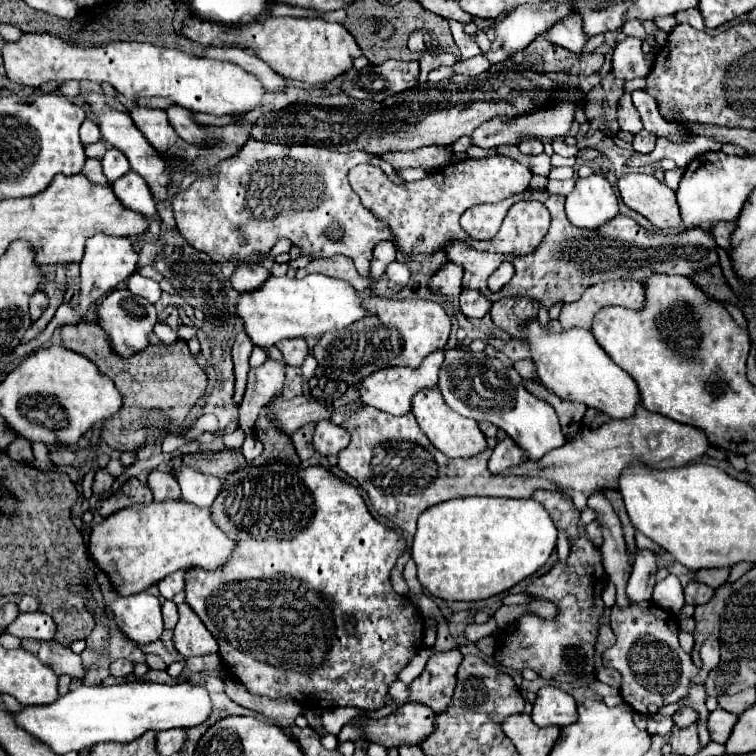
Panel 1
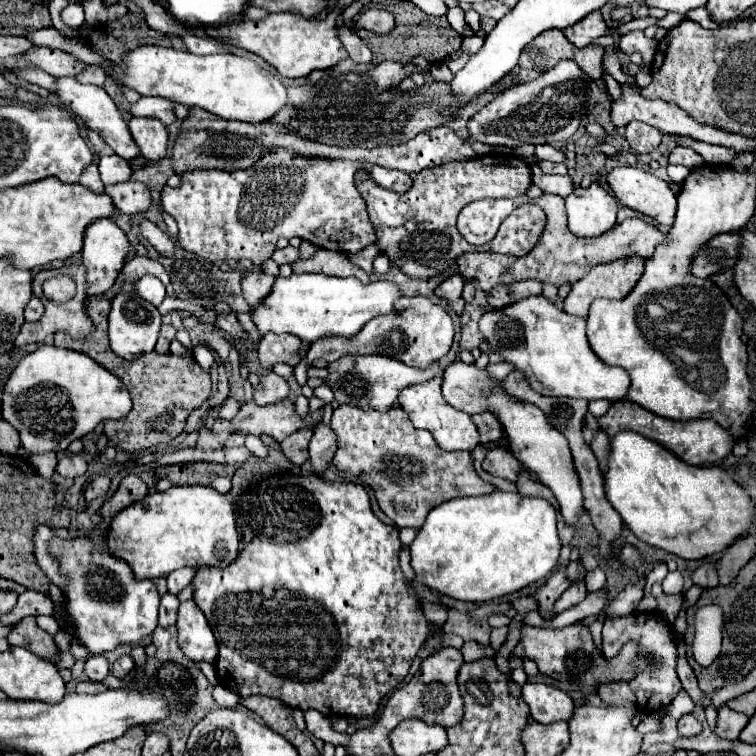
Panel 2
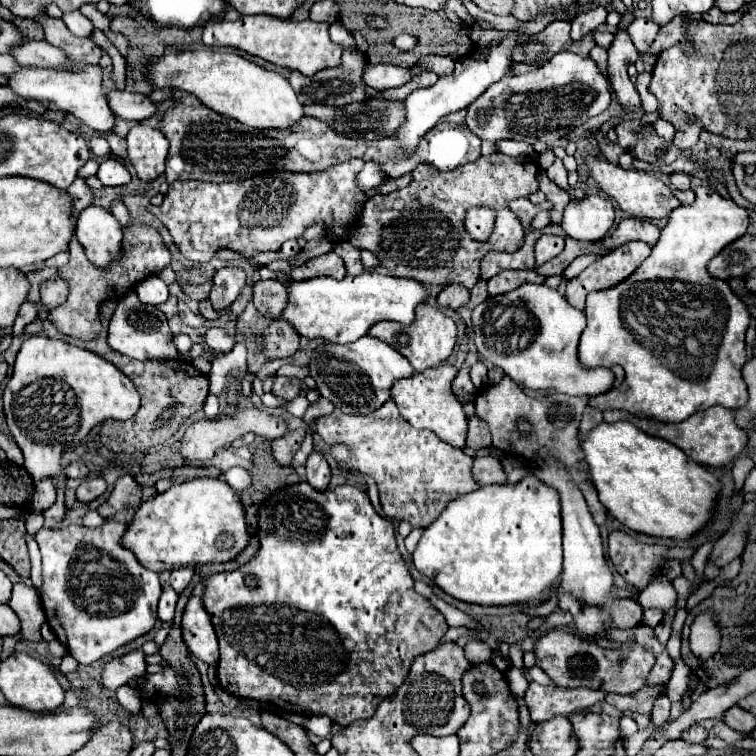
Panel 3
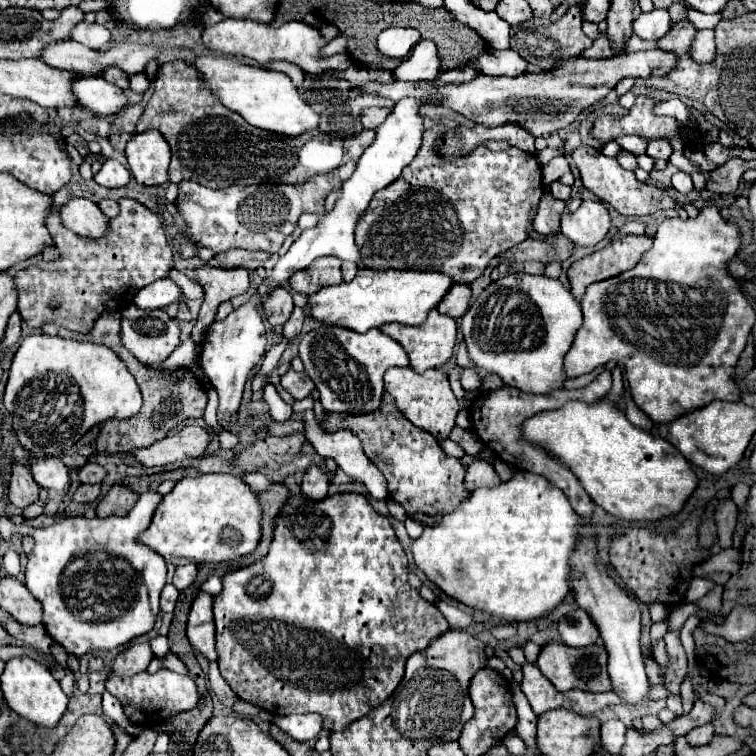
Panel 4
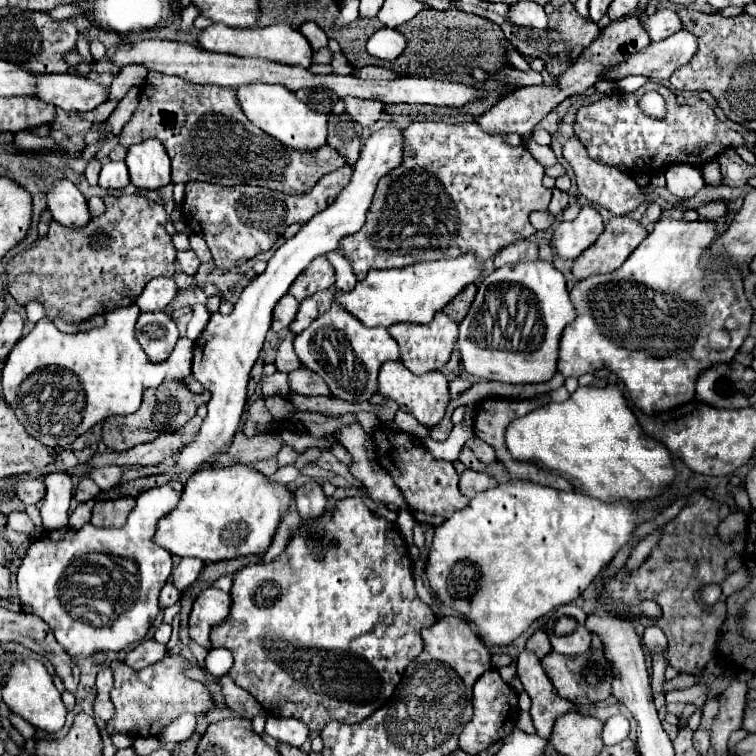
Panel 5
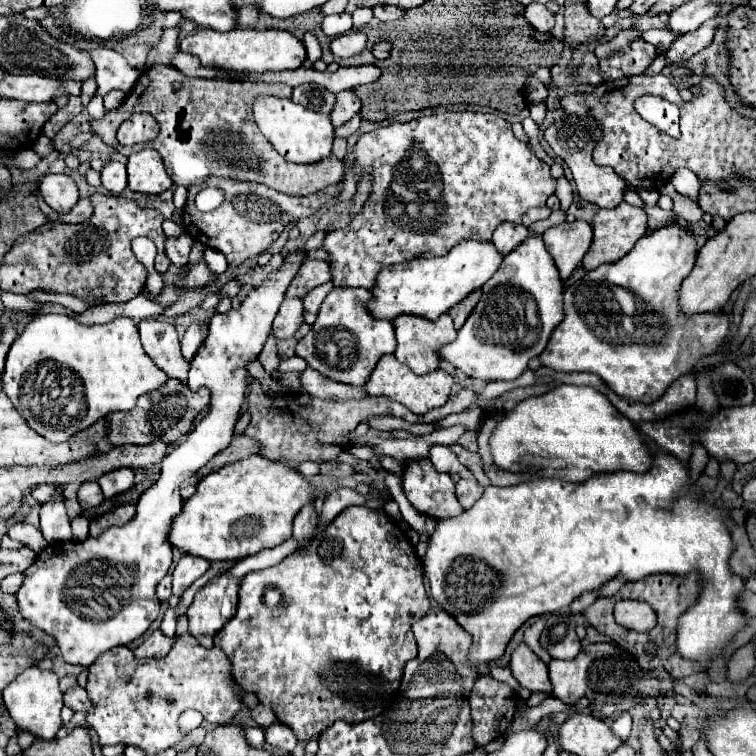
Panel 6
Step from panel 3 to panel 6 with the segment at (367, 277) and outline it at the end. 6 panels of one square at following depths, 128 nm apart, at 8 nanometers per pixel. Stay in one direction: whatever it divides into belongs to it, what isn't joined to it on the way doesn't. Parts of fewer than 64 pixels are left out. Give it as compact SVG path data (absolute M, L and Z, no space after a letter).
M462 240L454 246L446 256L438 258L416 258L392 268L380 270L372 292L372 300L368 302L368 312L376 320L394 320L400 314L412 314L428 320L436 320L440 314L448 312L454 304L464 300L470 292L482 288L490 276L502 264L502 256L494 248L492 242L476 242L476 240Z

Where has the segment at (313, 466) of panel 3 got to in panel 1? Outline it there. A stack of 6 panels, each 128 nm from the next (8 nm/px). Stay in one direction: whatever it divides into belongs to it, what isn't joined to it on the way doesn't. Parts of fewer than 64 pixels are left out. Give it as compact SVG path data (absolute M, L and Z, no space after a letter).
M320 420L320 424L316 424L316 432L314 432L314 448L324 454L338 454L340 450L344 450L350 444L350 434L344 426L336 426L330 420Z

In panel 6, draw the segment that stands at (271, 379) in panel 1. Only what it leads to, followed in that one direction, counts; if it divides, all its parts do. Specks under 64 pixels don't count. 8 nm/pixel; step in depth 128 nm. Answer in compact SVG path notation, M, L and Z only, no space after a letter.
M306 368L300 374L300 382L302 382L304 392L308 392L310 396L320 398L320 400L352 400L352 398L358 400L358 398L368 396L364 392L364 388L354 388L350 384L328 380L326 376L322 376L320 372L316 372L312 368Z

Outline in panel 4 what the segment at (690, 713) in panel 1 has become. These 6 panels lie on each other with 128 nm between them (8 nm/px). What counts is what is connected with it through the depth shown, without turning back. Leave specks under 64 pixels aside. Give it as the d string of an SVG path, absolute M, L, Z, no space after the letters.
M706 724L706 726L700 726L700 728L692 730L692 732L688 732L686 734L686 742L690 746L704 746L704 744L708 744L712 740L712 736L714 736L712 724Z

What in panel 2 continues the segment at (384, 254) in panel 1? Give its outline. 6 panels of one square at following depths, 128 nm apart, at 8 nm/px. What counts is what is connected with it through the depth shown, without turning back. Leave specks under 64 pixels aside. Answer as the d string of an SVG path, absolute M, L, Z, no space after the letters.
M370 244L368 248L364 248L360 254L356 254L356 256L348 256L356 266L360 266L364 272L368 272L368 274L372 274L374 272L374 268L372 268L372 264L374 264L374 258L380 254L380 248L376 248L376 244Z

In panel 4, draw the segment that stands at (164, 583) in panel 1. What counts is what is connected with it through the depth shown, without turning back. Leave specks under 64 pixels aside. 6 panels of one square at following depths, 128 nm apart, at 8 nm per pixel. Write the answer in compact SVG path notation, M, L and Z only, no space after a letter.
M184 564L184 566L178 566L176 568L176 572L174 572L174 586L178 588L178 590L184 590L184 588L188 588L192 582L194 582L194 578L196 578L196 564Z

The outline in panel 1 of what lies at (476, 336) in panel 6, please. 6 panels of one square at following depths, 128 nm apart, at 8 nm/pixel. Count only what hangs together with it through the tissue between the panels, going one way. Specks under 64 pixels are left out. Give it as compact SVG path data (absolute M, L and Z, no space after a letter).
M530 320L524 328L524 334L526 334L524 344L530 348L532 360L536 362L538 368L538 380L548 390L552 390L564 400L582 402L588 408L596 408L598 412L614 420L632 416L632 412L640 404L638 386L628 376L628 372L624 372L610 360L610 356L600 348L590 330L572 328L554 334L550 330L544 330L538 320Z

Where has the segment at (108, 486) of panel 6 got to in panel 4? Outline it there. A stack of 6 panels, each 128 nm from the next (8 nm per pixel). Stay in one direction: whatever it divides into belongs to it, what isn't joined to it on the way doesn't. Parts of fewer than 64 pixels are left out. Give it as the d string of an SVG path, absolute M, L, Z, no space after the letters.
M86 462L80 470L78 470L78 478L80 482L88 482L88 484L100 484L106 476L106 470L98 464L92 464L92 462Z

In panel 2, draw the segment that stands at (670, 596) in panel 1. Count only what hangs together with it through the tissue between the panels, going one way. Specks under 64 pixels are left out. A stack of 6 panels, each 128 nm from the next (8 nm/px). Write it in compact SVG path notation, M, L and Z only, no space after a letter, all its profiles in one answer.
M676 570L676 572L668 572L668 576L664 578L664 582L662 582L662 590L664 590L664 594L668 594L668 596L672 596L672 594L682 594L682 584L684 584L684 580L682 580L682 574Z

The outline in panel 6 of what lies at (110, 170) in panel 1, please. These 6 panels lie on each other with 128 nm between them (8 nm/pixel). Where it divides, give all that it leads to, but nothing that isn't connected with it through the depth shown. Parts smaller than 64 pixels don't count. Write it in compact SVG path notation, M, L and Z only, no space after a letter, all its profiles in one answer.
M106 162L102 168L102 186L112 194L120 194L126 188L126 166L120 162Z

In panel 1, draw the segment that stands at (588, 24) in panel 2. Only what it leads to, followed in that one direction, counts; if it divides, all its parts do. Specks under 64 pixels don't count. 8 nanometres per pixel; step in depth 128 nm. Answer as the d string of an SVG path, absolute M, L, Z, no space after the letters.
M568 16L564 20L560 20L560 24L554 24L552 28L548 28L546 32L548 40L556 46L568 48L570 52L582 52L588 36L582 30L582 18L576 16Z

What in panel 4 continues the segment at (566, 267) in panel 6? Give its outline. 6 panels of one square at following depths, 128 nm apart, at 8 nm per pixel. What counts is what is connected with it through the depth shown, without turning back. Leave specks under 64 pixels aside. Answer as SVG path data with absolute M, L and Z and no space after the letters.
M584 200L576 212L562 214L562 234L576 246L596 246L610 230L610 214L600 200Z

